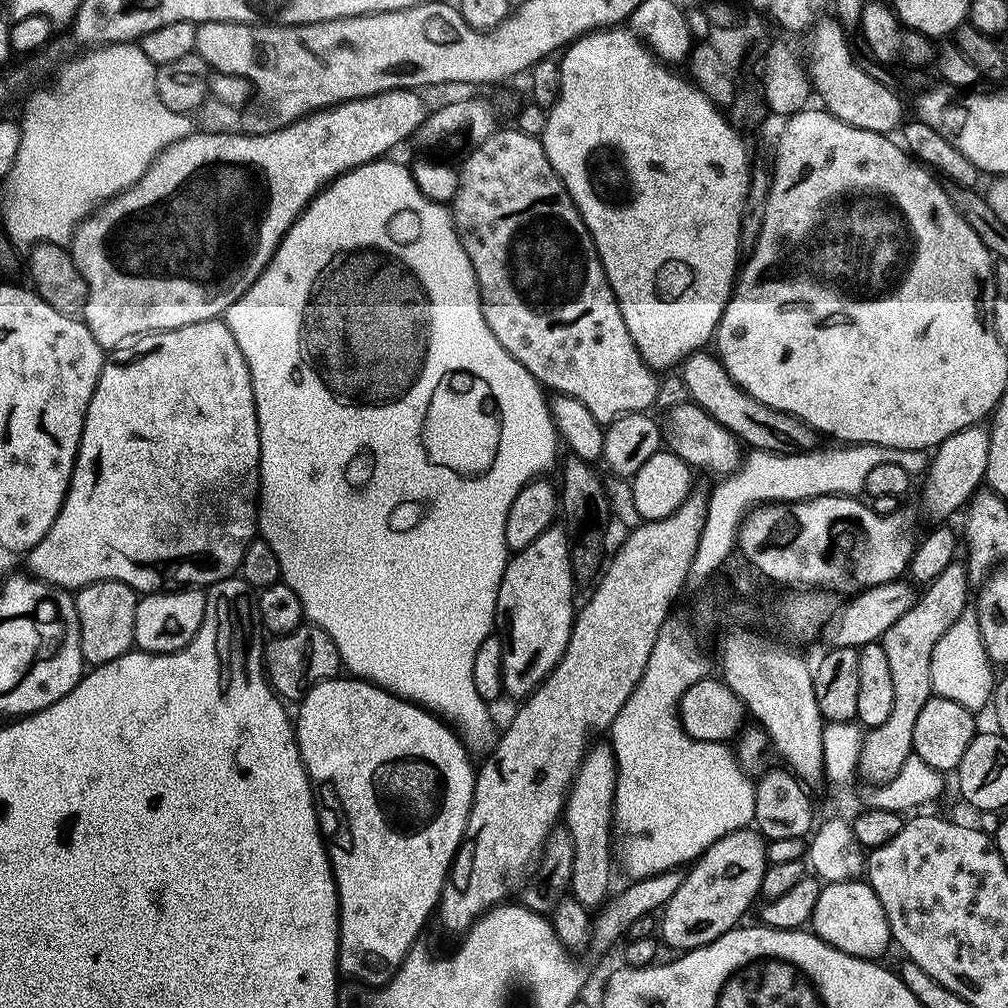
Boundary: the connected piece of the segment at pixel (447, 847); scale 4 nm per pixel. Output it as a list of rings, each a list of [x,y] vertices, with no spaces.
[[[333,678],[318,682],[313,688],[305,694],[303,700],[299,701],[297,712],[294,712],[294,727],[296,729],[296,741],[298,742],[298,750],[302,754],[302,762],[304,769],[308,775],[308,781],[312,784],[312,795],[316,801],[316,816],[320,819],[320,835],[324,837],[324,846],[328,849],[328,860],[332,863],[332,877],[336,879],[336,897],[340,899],[340,959],[338,968],[341,973],[344,972],[352,980],[357,980],[360,984],[368,984],[364,986],[379,986],[388,982],[389,976],[399,968],[400,963],[408,957],[408,952],[417,943],[416,940],[420,936],[420,931],[424,928],[424,923],[428,920],[428,915],[432,916],[437,911],[437,905],[440,903],[440,892],[443,890],[443,884],[448,876],[449,868],[456,856],[456,852],[460,848],[461,840],[466,830],[467,816],[470,814],[472,795],[475,792],[475,782],[477,769],[468,761],[468,752],[465,741],[441,717],[433,714],[429,709],[413,704],[410,700],[405,700],[399,696],[392,695],[384,688],[380,688],[377,684],[359,678],[347,678],[348,680],[340,680],[341,678]]]

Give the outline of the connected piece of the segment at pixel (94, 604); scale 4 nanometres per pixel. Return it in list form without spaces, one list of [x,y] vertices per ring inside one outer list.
[[[99,580],[85,588],[75,589],[74,599],[80,623],[80,641],[85,665],[105,664],[133,651],[134,610],[138,594],[130,586],[117,580]]]

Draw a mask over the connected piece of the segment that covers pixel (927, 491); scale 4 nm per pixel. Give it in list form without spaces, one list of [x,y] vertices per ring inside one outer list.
[[[972,424],[950,434],[950,438],[936,445],[931,453],[933,456],[928,464],[928,473],[924,476],[924,489],[920,492],[920,504],[924,511],[959,513],[967,505],[984,484],[989,444],[988,428]]]

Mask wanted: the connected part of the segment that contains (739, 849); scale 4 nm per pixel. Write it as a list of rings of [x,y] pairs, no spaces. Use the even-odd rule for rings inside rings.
[[[752,826],[718,838],[684,872],[682,886],[678,886],[674,898],[659,913],[659,939],[672,948],[680,948],[676,950],[701,948],[737,927],[748,907],[755,905],[761,895],[763,874],[770,865],[767,846],[764,836]]]

